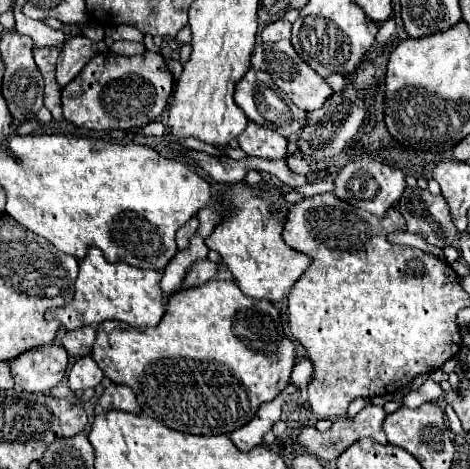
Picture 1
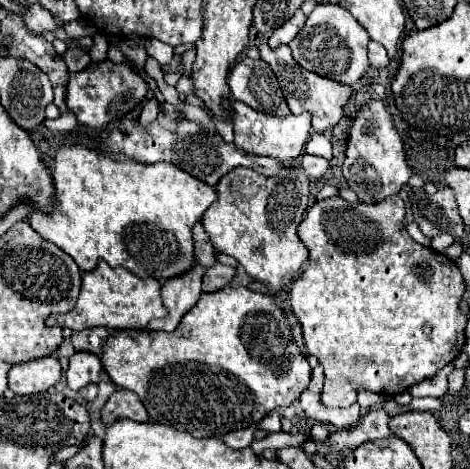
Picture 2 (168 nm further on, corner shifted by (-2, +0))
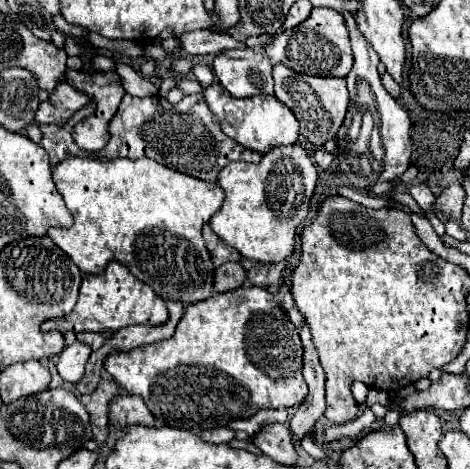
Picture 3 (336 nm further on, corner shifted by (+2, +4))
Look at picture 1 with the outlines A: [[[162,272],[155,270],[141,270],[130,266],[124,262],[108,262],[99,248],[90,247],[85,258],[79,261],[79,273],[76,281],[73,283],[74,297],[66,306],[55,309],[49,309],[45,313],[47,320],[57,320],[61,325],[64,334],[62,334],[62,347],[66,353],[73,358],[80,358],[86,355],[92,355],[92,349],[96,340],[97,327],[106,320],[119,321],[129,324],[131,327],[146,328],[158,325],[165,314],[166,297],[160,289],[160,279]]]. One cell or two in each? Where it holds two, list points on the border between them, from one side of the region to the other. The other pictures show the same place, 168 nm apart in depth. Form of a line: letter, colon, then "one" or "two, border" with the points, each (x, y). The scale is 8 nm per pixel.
A: two, border (96, 327), (94, 325), (83, 326), (64, 332)

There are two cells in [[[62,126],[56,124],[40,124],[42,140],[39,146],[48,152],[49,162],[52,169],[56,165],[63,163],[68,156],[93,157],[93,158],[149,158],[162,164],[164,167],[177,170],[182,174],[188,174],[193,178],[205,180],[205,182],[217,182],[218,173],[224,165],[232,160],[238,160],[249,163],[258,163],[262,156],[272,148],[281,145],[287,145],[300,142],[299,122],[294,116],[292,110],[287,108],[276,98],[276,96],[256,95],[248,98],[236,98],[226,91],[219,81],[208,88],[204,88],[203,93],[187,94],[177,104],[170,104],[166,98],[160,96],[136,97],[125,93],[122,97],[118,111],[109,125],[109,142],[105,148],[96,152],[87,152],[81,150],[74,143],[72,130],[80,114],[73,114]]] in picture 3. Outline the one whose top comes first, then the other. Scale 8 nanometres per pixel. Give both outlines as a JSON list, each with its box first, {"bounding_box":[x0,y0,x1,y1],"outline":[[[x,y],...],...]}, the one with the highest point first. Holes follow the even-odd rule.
[{"bounding_box":[203,80,300,155],"outline":[[[217,80],[208,88],[204,88],[203,95],[206,104],[218,118],[221,130],[244,148],[264,155],[276,146],[300,142],[298,119],[276,96],[256,95],[236,98],[231,96]]]},{"bounding_box":[39,93,262,182],"outline":[[[125,93],[118,111],[109,125],[109,142],[96,152],[81,150],[74,143],[72,130],[80,114],[73,114],[62,126],[40,124],[42,140],[39,146],[48,152],[52,169],[63,163],[68,156],[93,158],[149,158],[164,167],[188,174],[205,182],[217,182],[218,173],[232,160],[258,163],[262,154],[238,144],[221,130],[219,120],[212,113],[203,93],[187,94],[177,104],[170,104],[160,96],[136,97]]]}]

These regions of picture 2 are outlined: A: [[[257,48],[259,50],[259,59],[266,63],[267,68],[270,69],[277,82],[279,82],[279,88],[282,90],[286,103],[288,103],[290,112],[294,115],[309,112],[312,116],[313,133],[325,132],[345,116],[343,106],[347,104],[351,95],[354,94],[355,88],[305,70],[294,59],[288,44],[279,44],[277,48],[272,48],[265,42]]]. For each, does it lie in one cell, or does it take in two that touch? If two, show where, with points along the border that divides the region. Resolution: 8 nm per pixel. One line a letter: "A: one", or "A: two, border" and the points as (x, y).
A: one

